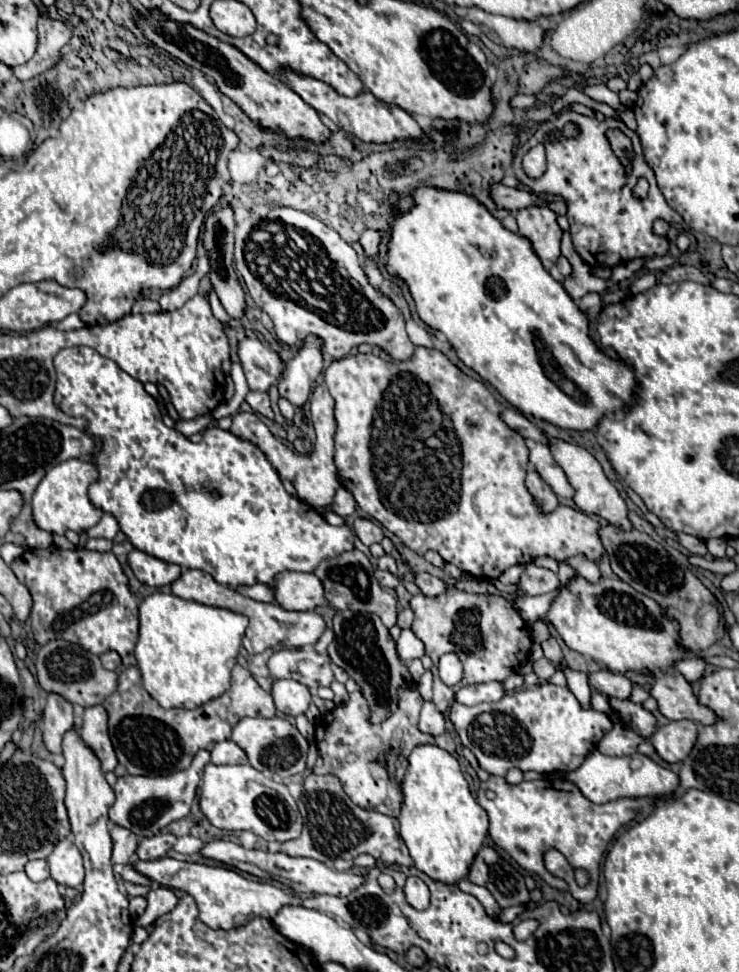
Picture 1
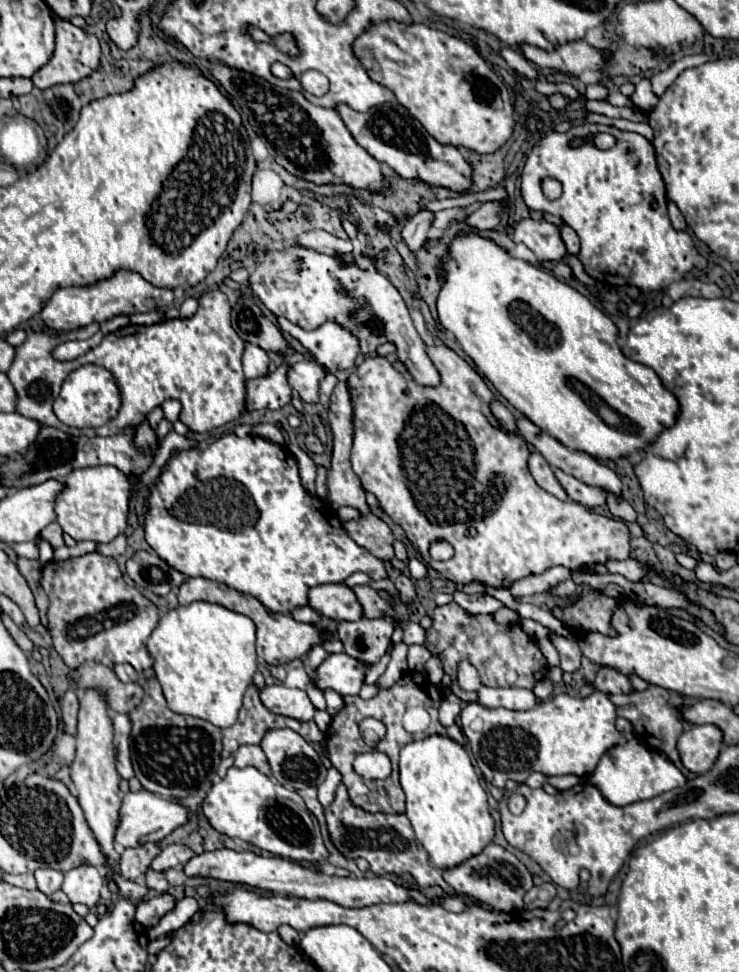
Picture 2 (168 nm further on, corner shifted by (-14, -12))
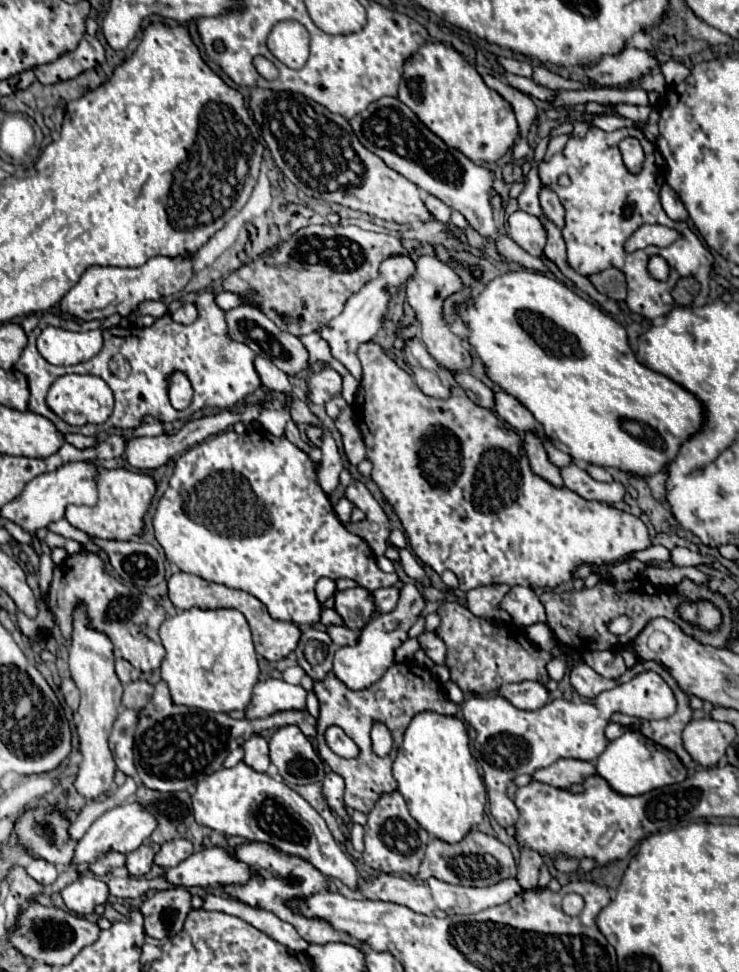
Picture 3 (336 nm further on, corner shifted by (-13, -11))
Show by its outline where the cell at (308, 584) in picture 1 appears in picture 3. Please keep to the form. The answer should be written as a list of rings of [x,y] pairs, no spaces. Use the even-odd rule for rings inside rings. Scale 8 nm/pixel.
[[[364,588],[340,590],[334,594],[334,610],[342,616],[346,626],[364,628],[374,614],[372,594]]]

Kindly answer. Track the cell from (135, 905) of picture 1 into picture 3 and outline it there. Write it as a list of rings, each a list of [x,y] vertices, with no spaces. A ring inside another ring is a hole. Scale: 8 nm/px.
[[[184,886],[156,892],[140,906],[144,914],[144,932],[156,940],[172,938],[182,930],[190,910],[190,892]]]

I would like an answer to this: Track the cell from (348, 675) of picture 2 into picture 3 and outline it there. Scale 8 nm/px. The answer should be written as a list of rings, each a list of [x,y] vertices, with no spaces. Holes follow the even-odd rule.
[[[404,584],[400,590],[400,600],[394,612],[382,614],[374,620],[370,620],[364,626],[364,638],[358,640],[356,646],[344,646],[336,652],[334,656],[334,666],[332,672],[340,682],[344,682],[350,690],[364,690],[370,688],[382,674],[392,666],[394,660],[394,650],[408,638],[408,630],[414,624],[414,620],[422,614],[424,610],[424,598],[418,592],[414,584]]]

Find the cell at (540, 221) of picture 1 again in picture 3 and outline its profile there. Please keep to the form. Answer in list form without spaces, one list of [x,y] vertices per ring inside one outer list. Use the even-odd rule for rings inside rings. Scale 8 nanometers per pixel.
[[[522,210],[514,212],[508,218],[508,236],[528,254],[542,256],[546,246],[546,228],[540,218],[530,216]]]

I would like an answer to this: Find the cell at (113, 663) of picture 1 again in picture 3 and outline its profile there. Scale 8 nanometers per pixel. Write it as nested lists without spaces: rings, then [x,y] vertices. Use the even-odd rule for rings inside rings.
[[[116,660],[116,674],[118,674],[122,684],[128,684],[128,682],[140,678],[140,672],[126,660]]]

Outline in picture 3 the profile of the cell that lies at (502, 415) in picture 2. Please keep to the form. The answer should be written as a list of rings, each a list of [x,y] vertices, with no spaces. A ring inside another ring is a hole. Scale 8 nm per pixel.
[[[468,372],[466,374],[456,374],[454,380],[466,390],[466,394],[468,394],[468,398],[472,402],[476,402],[482,408],[494,410],[494,392],[488,386],[484,386],[480,380],[476,380],[474,376],[470,376]]]

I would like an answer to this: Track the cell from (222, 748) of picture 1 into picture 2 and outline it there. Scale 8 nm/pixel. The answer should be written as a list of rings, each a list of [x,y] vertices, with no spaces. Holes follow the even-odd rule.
[[[241,745],[235,753],[235,767],[255,767],[265,775],[271,775],[271,767],[259,745]]]

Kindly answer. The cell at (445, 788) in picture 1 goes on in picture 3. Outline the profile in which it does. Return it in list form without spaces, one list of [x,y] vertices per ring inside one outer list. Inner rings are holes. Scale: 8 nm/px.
[[[434,712],[414,716],[394,760],[394,778],[410,816],[432,838],[458,844],[484,820],[486,788],[470,754],[466,726],[454,716]]]

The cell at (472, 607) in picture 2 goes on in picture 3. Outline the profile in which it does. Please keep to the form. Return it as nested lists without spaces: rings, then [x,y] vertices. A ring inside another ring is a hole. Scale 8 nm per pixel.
[[[514,586],[502,598],[500,608],[506,610],[514,618],[514,624],[518,624],[518,626],[530,626],[536,622],[546,622],[544,606],[532,588]]]

